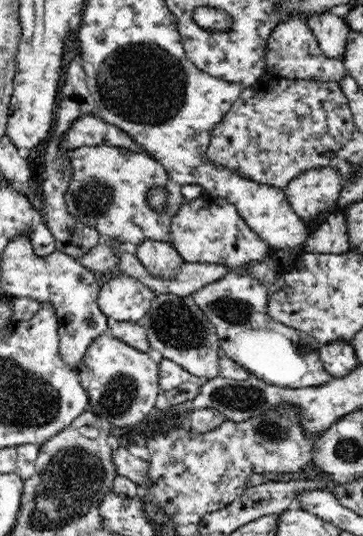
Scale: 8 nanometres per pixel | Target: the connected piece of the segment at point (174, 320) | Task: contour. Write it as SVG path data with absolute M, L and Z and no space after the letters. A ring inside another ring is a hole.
M172 293L154 297L150 310L145 317L139 319L138 324L145 328L150 347L157 349L165 359L174 361L195 377L207 377L210 380L220 375L220 339L215 326L203 310L201 313L191 313L189 307L183 303L183 297Z

